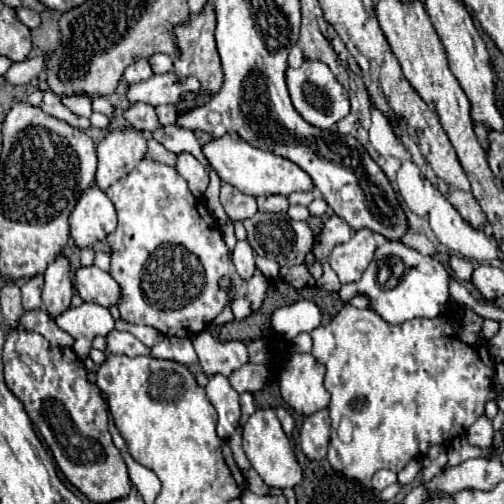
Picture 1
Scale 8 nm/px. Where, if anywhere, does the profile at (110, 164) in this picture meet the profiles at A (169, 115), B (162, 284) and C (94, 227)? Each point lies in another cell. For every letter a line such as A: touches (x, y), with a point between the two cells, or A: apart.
A: apart
B: touches (126, 175)
C: touches (100, 188)

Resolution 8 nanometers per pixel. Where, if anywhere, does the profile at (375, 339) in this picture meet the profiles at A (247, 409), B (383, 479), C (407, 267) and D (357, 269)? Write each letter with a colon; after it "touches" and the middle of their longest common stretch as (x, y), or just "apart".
A: apart
B: touches (379, 470)
C: touches (407, 320)
D: apart

